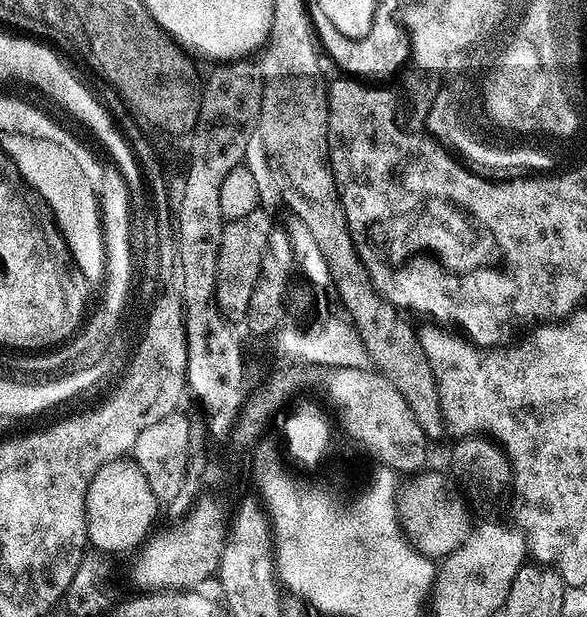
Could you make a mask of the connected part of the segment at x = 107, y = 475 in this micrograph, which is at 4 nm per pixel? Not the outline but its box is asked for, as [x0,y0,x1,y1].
[85,459,161,554]

